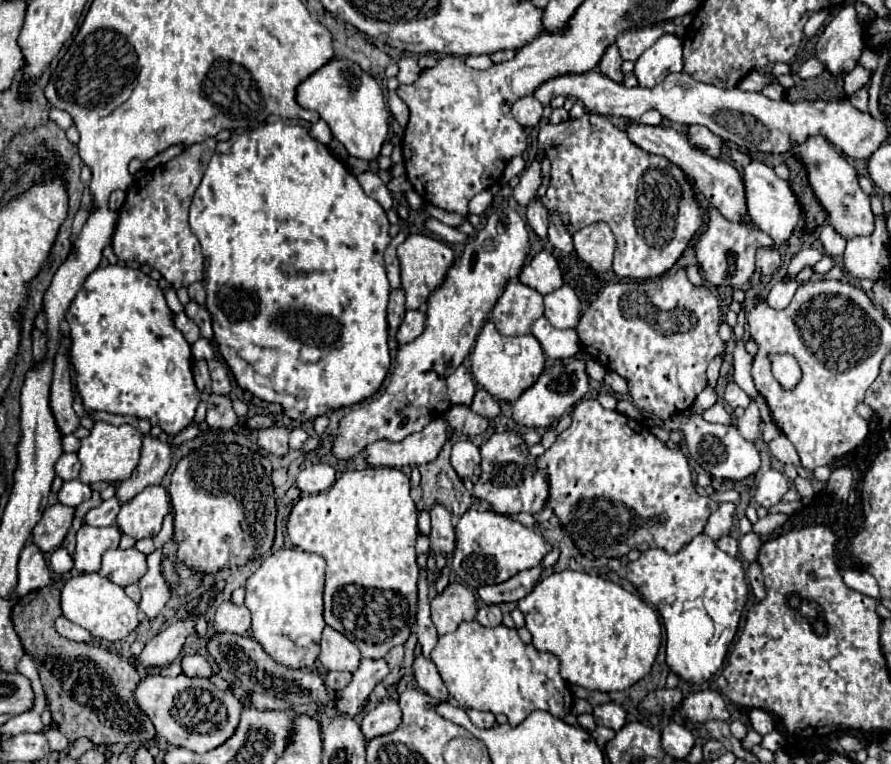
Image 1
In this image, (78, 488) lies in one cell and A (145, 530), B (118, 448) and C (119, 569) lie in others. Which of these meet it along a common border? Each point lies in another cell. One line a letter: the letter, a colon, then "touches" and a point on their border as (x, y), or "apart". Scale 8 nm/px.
A: apart
B: touches (84, 482)
C: apart

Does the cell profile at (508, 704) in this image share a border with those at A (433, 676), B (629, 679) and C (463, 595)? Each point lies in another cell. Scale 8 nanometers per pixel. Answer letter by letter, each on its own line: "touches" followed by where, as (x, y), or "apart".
A: touches (440, 676)
B: touches (558, 660)
C: touches (457, 626)

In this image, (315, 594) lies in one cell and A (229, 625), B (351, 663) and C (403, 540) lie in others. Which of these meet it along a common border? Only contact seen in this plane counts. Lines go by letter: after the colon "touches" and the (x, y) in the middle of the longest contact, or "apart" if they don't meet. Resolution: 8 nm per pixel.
A: touches (251, 617)
B: touches (319, 642)
C: touches (324, 579)

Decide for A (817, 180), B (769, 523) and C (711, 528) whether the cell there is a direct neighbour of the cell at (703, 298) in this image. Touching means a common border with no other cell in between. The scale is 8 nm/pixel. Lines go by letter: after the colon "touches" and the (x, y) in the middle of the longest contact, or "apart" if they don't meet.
A: apart
B: apart
C: apart

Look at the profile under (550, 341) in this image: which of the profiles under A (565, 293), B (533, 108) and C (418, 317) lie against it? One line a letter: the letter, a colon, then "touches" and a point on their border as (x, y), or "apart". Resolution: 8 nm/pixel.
A: touches (555, 326)
B: apart
C: apart

